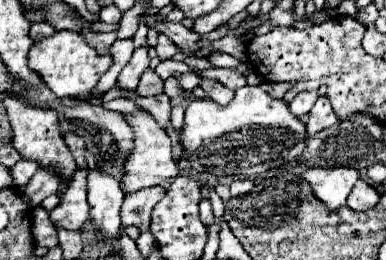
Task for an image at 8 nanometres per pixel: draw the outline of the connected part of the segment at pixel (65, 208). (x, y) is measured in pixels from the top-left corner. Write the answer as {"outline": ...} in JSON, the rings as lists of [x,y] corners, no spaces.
{"outline":[[[76,170],[68,188],[62,196],[58,208],[50,212],[50,220],[56,228],[64,230],[80,230],[82,224],[88,220],[88,202],[86,202],[86,176],[88,170]]]}

